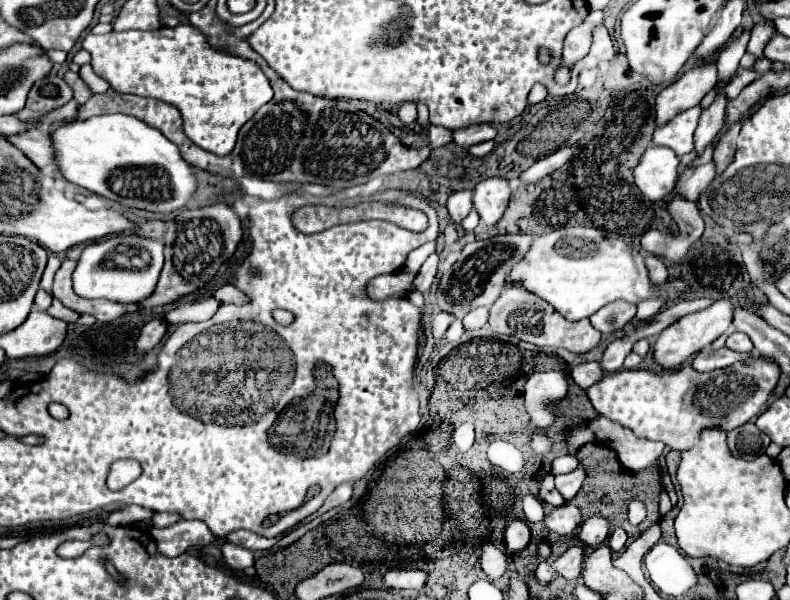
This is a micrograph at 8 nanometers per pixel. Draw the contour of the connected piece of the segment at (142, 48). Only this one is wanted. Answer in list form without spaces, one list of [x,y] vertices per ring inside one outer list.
[[[163,26],[153,32],[127,30],[127,32],[109,32],[103,36],[89,34],[83,40],[83,48],[89,50],[89,54],[93,56],[91,60],[93,70],[101,78],[105,78],[111,84],[111,88],[115,88],[117,92],[157,98],[173,104],[177,110],[181,110],[183,130],[193,140],[193,144],[217,156],[227,156],[235,148],[237,140],[235,130],[241,128],[239,124],[251,120],[253,114],[273,98],[273,88],[255,62],[233,58],[229,54],[219,54],[207,44],[207,38],[193,26],[175,26],[175,28]]]

